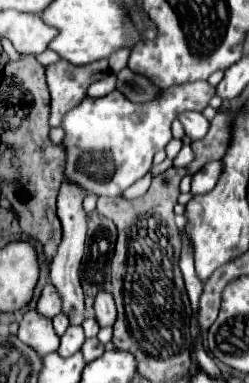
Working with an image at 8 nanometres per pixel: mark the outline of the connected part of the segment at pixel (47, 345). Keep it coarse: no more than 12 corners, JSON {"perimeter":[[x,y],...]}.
{"perimeter":[[36,309],[24,313],[18,339],[42,357],[56,351],[60,337],[52,319]]}

